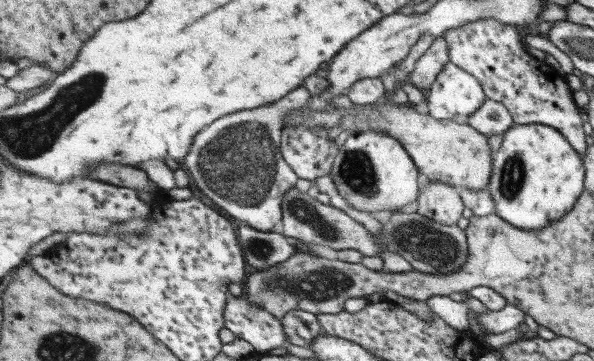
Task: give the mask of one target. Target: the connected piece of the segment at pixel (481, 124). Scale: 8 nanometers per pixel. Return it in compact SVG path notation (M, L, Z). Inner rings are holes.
M487 98L482 108L468 115L470 126L474 126L484 136L500 136L509 131L516 123L510 109L502 101Z

